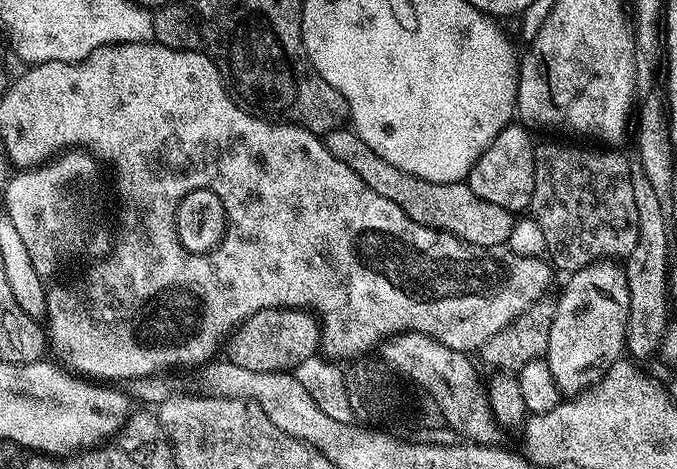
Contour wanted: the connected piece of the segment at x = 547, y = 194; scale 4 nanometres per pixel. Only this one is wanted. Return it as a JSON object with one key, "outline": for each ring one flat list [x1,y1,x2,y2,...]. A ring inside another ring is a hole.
{"outline":[[540,144,536,150,534,158,534,194,532,195,532,203,530,205,530,215,533,220,538,222,538,226,542,226,542,234,546,238,546,246,548,247,546,256,549,261,557,269,560,268,564,274,571,274,590,267,592,264,601,262,612,262,617,259,616,255,627,254,631,252,633,241,628,240,624,236,620,236,620,228,629,228,635,230,638,226,638,206,634,206,634,186,630,186,630,166,628,165,628,156,625,153,616,151,620,150,605,150,600,146,588,146,592,148,575,148,572,144]]}

